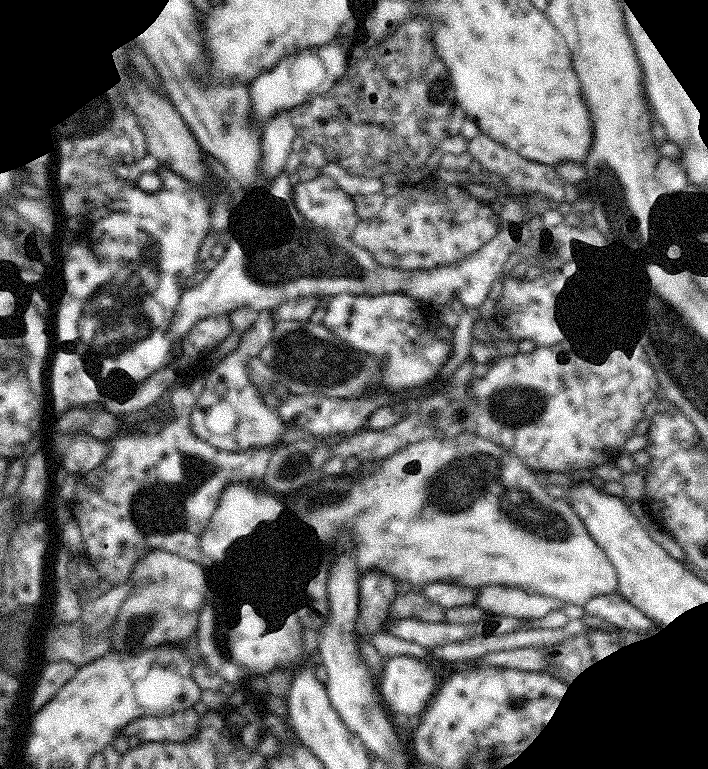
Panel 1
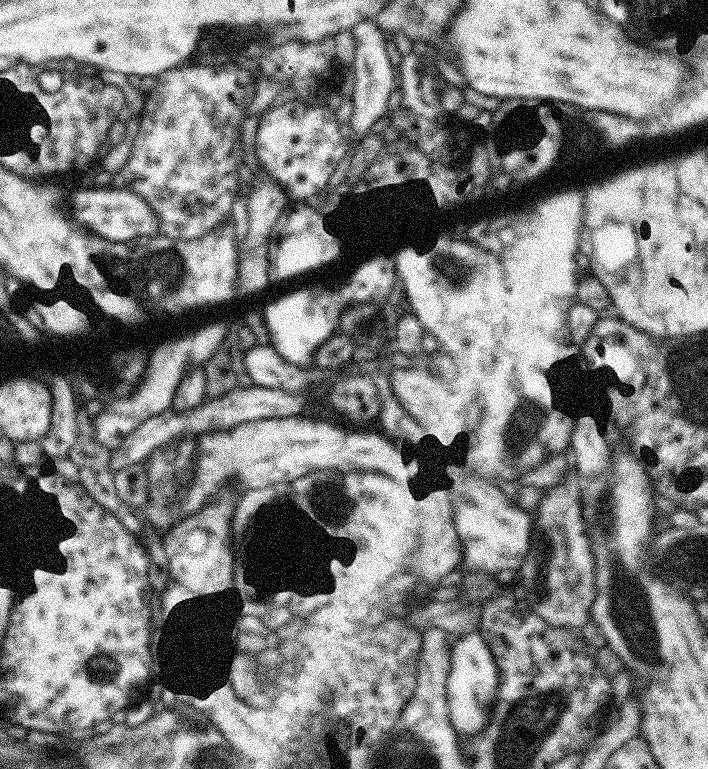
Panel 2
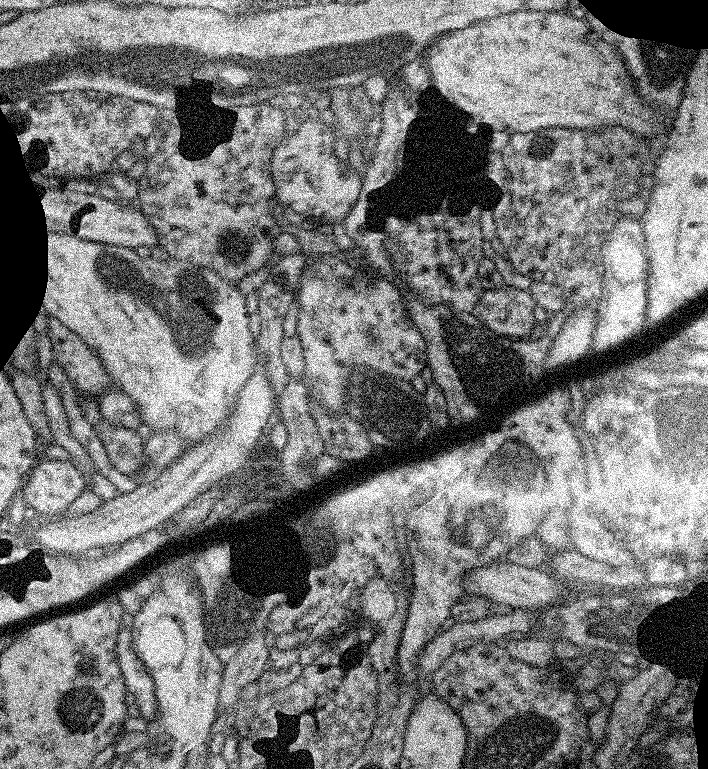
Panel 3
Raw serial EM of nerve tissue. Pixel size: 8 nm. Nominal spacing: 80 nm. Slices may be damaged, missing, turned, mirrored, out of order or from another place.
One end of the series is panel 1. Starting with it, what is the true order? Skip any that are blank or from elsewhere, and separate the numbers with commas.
1, 3, 2

